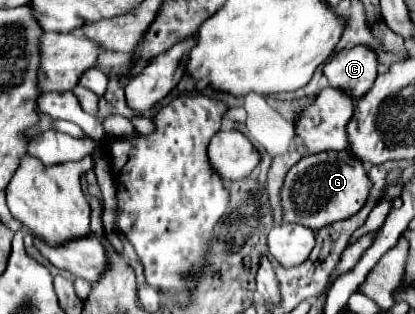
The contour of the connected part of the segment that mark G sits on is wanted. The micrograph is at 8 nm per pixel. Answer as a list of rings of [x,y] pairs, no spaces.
[[[348,150],[304,156],[298,164],[290,168],[280,188],[282,220],[286,224],[302,224],[310,230],[320,230],[326,224],[356,214],[364,206],[368,198],[368,190],[370,190],[370,180],[366,176],[366,170],[358,160],[350,156]]]

